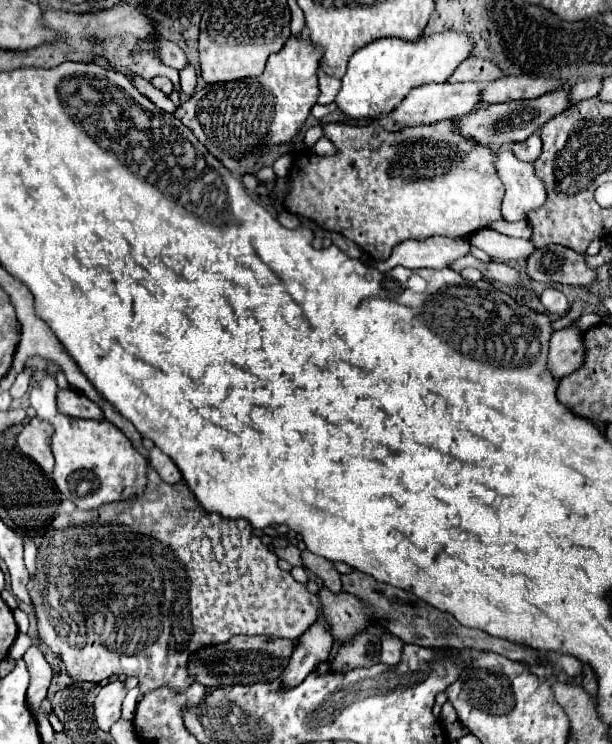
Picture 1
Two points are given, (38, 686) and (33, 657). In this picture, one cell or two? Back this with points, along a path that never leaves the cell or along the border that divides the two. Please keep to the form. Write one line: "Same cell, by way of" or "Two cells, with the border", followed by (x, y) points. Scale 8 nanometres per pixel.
Same cell, by way of (38, 672)

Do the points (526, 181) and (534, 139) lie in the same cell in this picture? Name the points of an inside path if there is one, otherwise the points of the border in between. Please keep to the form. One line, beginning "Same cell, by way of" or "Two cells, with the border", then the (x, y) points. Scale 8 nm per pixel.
Two cells, with the border (509, 147), (513, 151), (513, 154), (520, 161), (534, 162)

